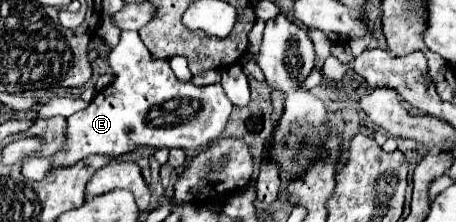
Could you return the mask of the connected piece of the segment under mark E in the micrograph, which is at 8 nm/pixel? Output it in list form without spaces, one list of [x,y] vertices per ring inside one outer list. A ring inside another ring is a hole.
[[[121,31],[119,45],[109,53],[109,65],[115,81],[99,91],[87,109],[67,117],[65,149],[51,159],[27,159],[21,173],[31,181],[41,181],[55,165],[73,165],[87,155],[105,153],[119,157],[133,151],[137,145],[167,147],[195,151],[217,141],[231,115],[231,101],[221,85],[197,87],[191,81],[179,81],[167,59],[151,57],[137,31]]]

